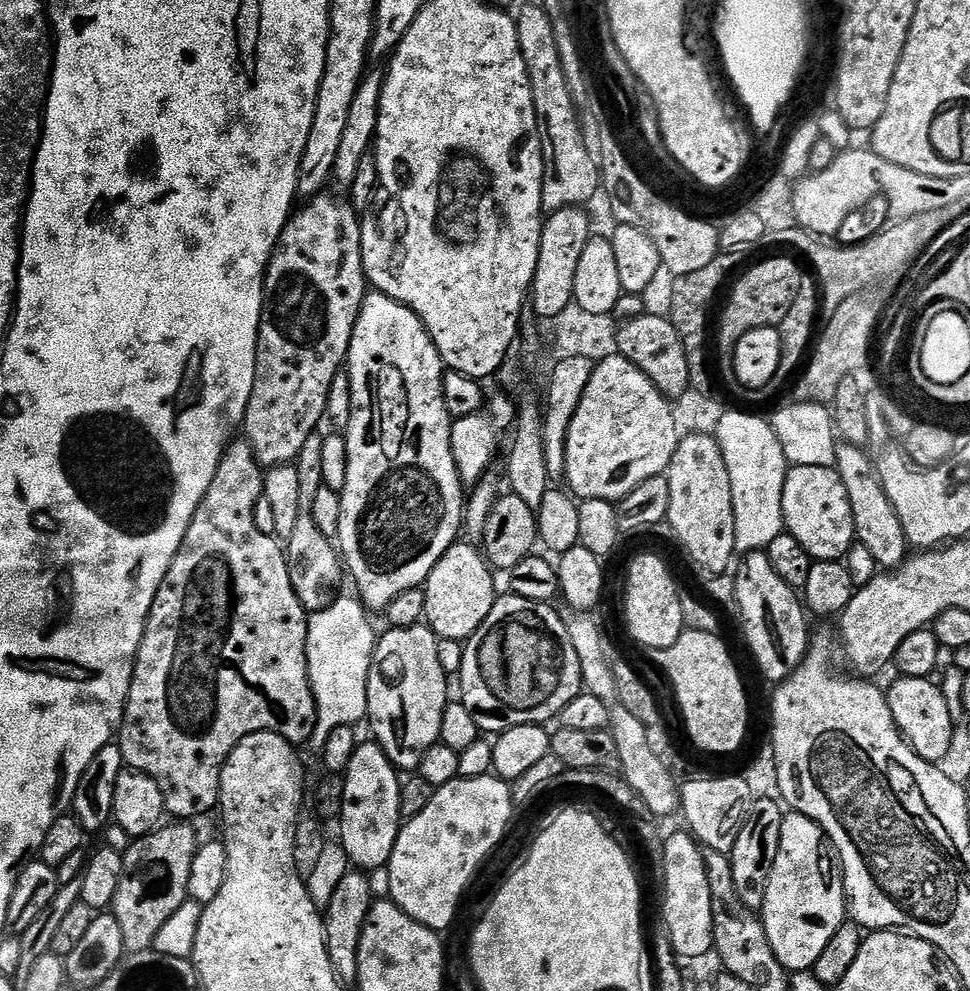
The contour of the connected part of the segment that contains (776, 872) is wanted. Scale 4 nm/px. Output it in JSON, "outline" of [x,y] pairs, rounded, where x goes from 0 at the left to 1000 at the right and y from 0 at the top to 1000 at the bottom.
{"outline":[[[813,818],[809,822],[806,829],[806,846],[802,854],[802,862],[798,866],[798,870],[791,877],[790,887],[787,889],[788,896],[788,920],[786,919],[786,927],[788,929],[788,937],[790,938],[790,947],[794,949],[794,959],[798,961],[798,967],[802,967],[802,971],[807,977],[811,977],[813,982],[832,981],[840,978],[843,967],[847,963],[847,959],[852,959],[856,947],[860,947],[860,942],[864,942],[864,938],[872,930],[872,909],[870,907],[870,885],[868,877],[864,871],[864,865],[859,857],[858,849],[854,843],[845,837],[843,829],[839,829],[835,825],[831,825],[826,819]]]}

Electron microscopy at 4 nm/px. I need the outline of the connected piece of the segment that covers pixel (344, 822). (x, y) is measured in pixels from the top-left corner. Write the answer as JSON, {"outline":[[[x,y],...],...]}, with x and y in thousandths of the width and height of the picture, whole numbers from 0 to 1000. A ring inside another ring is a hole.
{"outline":[[[372,750],[354,780],[355,803],[351,808],[351,844],[348,851],[359,864],[360,873],[371,878],[395,877],[406,862],[406,850],[414,835],[412,826],[413,784],[410,776],[398,765],[391,751]]]}

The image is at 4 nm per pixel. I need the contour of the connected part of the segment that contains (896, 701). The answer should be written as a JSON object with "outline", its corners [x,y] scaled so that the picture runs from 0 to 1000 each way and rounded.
{"outline":[[[928,682],[920,691],[914,691],[913,701],[918,720],[933,749],[955,769],[968,772],[981,759],[984,732],[976,712],[978,703],[964,690],[964,685],[952,682],[938,684]]]}

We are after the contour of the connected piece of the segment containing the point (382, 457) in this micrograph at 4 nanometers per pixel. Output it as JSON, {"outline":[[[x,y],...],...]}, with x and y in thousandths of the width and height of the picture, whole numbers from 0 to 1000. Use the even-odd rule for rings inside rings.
{"outline":[[[387,293],[380,294],[376,298],[371,316],[367,322],[367,328],[361,341],[359,350],[359,361],[357,364],[357,374],[361,394],[363,395],[363,417],[357,429],[357,443],[359,445],[359,465],[357,466],[357,486],[355,492],[349,496],[351,526],[348,527],[345,544],[348,546],[348,557],[353,562],[354,572],[363,580],[363,585],[367,588],[366,596],[373,606],[376,615],[392,614],[399,616],[402,607],[424,593],[436,591],[441,585],[443,575],[460,559],[460,555],[468,548],[471,548],[475,540],[478,528],[478,510],[480,498],[477,497],[476,485],[471,478],[470,467],[466,461],[466,426],[467,421],[463,420],[462,412],[458,408],[456,398],[456,385],[460,368],[458,362],[452,357],[443,337],[437,331],[437,326],[426,317],[416,307],[411,307],[406,301]]]}

